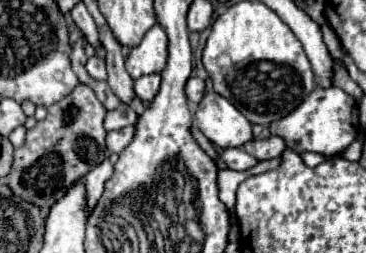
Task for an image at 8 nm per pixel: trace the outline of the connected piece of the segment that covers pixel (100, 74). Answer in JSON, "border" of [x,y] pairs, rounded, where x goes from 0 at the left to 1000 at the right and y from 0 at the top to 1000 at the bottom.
{"border":[[[254,217],[254,225],[243,225],[243,241],[238,241],[238,257],[232,257],[232,273],[238,273],[238,289],[260,312],[260,320],[287,320],[292,312],[292,281],[287,281],[287,241],[276,233],[276,225],[265,225],[265,217]]]}

